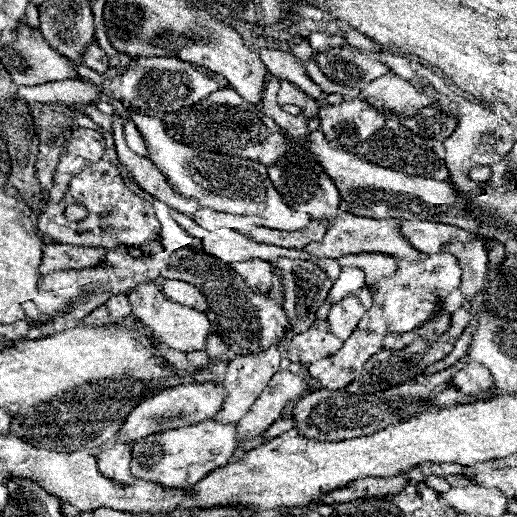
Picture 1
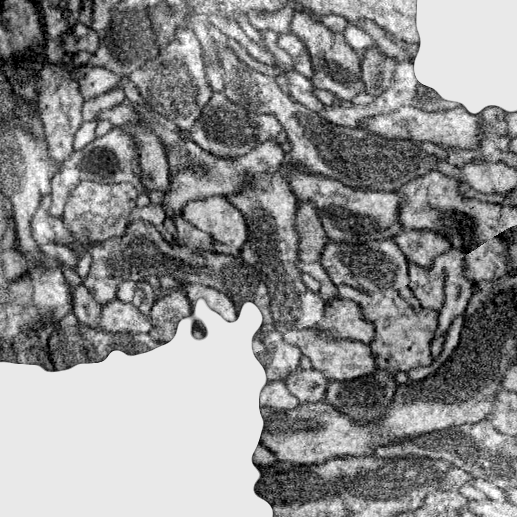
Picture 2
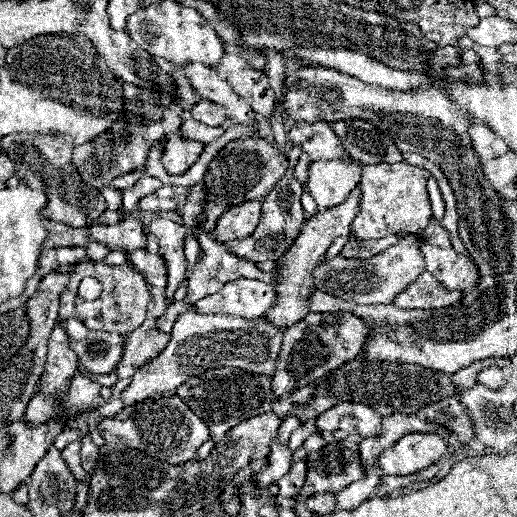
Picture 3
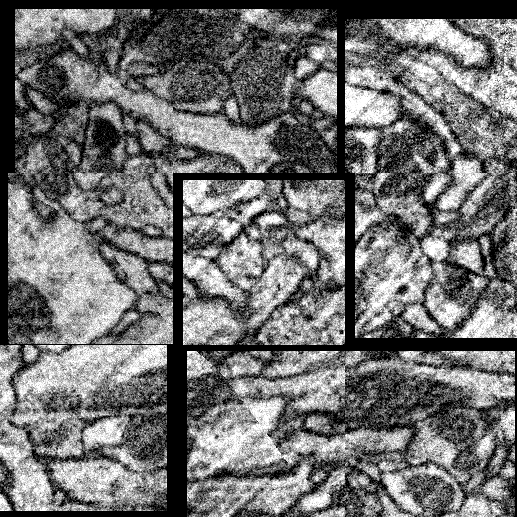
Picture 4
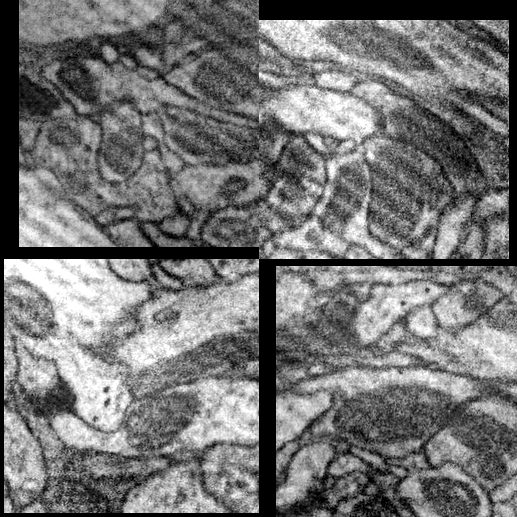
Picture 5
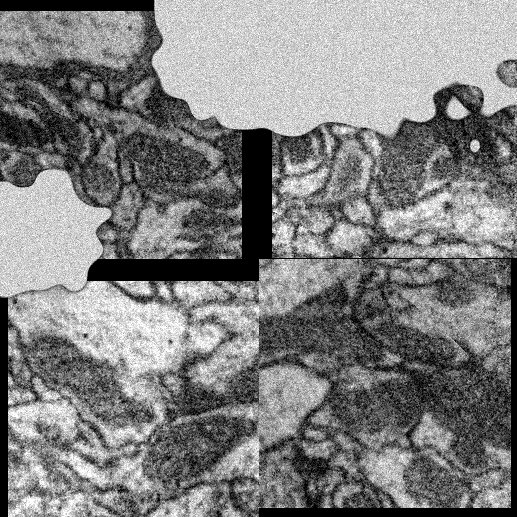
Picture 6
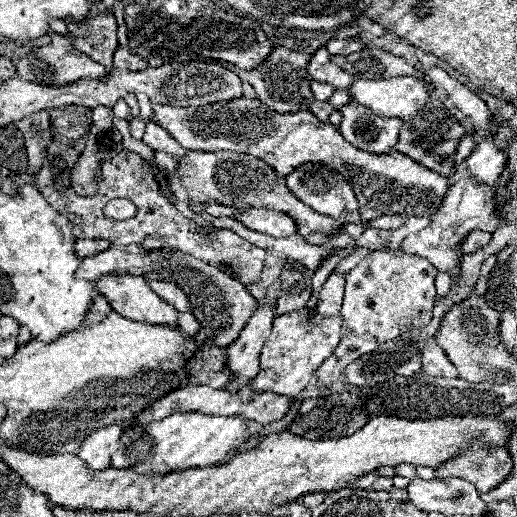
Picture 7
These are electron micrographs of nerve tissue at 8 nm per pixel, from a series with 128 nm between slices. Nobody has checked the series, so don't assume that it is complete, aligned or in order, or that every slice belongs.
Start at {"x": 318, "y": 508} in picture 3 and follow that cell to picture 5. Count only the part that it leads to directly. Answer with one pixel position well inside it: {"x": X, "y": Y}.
{"x": 337, "y": 80}

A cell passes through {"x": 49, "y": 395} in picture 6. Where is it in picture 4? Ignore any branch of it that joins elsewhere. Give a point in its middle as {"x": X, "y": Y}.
{"x": 31, "y": 352}

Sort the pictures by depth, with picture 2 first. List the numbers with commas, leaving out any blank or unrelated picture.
2, 3, 1, 7, 4, 5, 6

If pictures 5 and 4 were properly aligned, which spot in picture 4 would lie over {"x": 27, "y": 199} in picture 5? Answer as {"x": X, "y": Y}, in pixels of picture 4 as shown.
{"x": 27, "y": 220}

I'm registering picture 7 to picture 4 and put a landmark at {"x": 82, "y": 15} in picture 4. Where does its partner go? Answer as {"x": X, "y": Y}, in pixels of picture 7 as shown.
{"x": 79, "y": 16}

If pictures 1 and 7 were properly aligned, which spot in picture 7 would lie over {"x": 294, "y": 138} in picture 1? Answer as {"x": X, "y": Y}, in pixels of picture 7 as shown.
{"x": 313, "y": 133}

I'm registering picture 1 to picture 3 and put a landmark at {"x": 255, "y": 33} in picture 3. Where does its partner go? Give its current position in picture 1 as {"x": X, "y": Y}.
{"x": 249, "y": 477}

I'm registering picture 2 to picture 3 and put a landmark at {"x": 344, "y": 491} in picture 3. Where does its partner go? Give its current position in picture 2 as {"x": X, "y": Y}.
{"x": 354, "y": 45}

